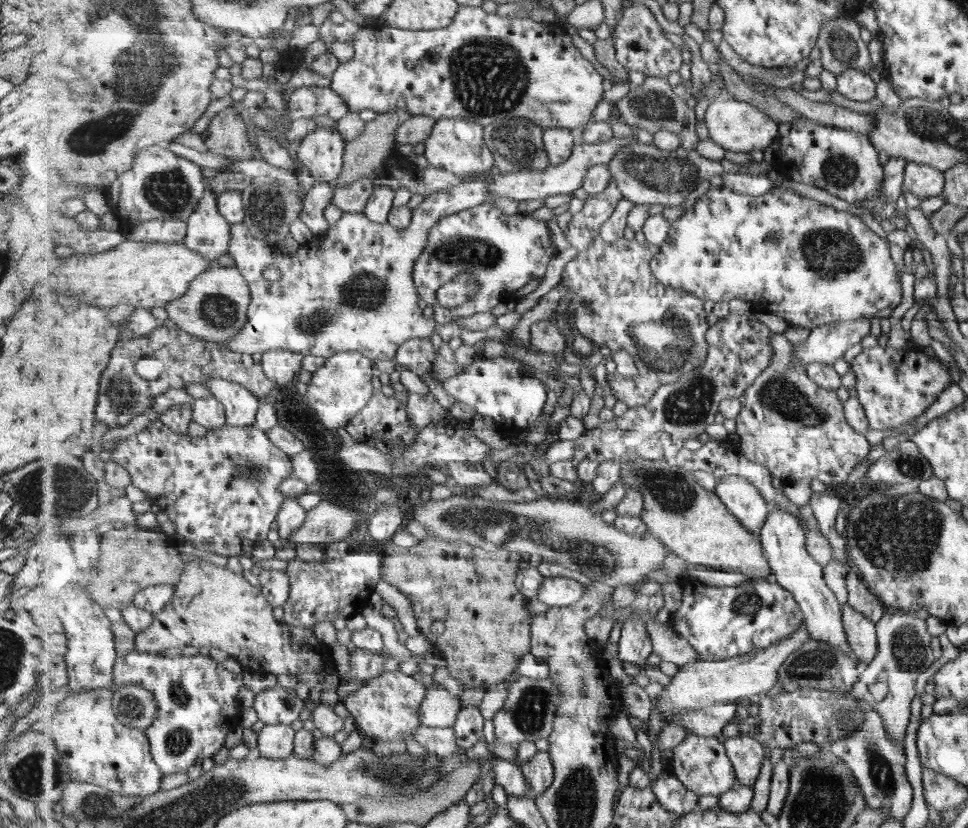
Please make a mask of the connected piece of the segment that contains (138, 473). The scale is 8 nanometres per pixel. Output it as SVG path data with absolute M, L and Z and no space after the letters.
M161 418L151 421L141 432L126 439L116 440L110 451L111 460L125 467L133 486L145 492L148 498L163 510L175 524L177 536L189 540L199 549L224 555L247 550L248 543L267 540L267 534L276 526L276 520L286 502L282 484L294 474L292 457L269 441L267 434L256 424L209 429L203 437L173 432Z

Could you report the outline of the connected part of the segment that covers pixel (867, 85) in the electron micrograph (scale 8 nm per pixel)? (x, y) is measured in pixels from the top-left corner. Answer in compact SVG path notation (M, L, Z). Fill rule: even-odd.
M851 68L838 77L838 93L855 102L869 102L877 97L878 83L871 76Z

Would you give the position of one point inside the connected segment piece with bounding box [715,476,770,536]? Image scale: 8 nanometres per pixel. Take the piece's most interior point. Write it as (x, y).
(742, 498)

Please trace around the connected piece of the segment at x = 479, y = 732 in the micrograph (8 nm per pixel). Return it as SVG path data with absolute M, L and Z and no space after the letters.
M475 706L462 708L454 726L459 747L464 750L473 748L477 742L483 740L485 734L483 730L485 730L485 718L481 716L479 708Z

